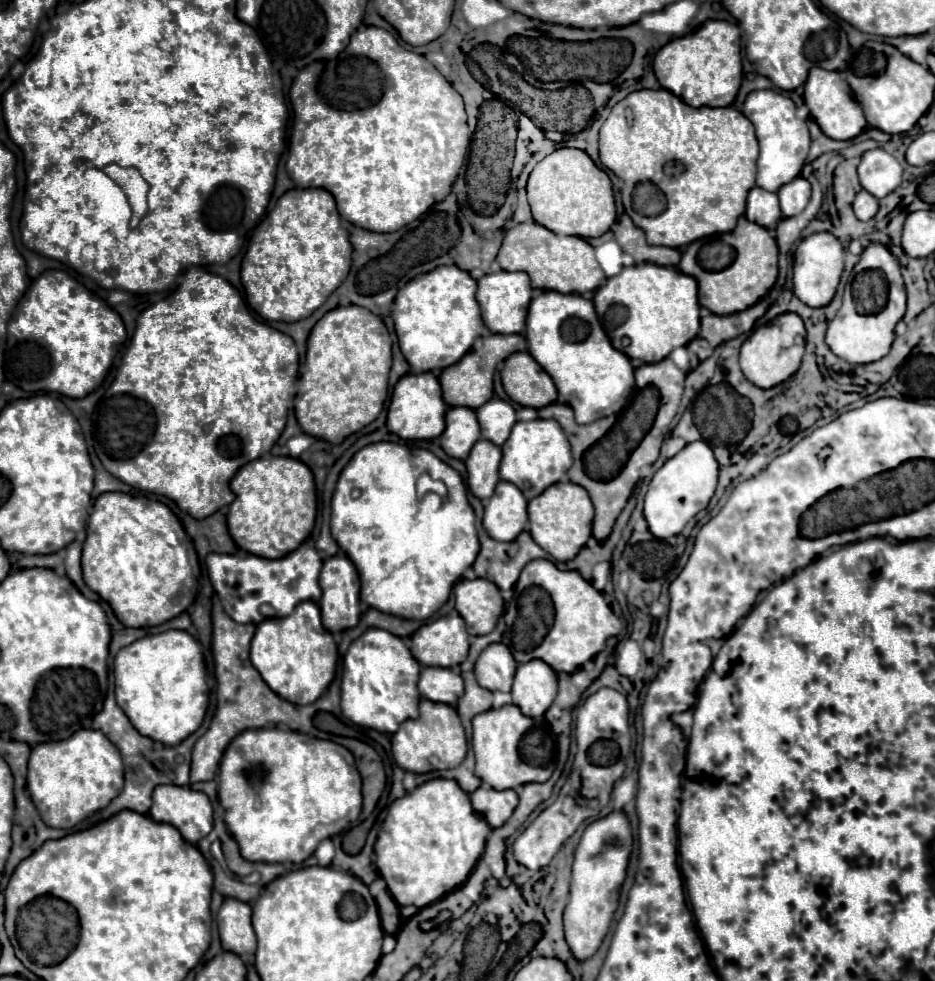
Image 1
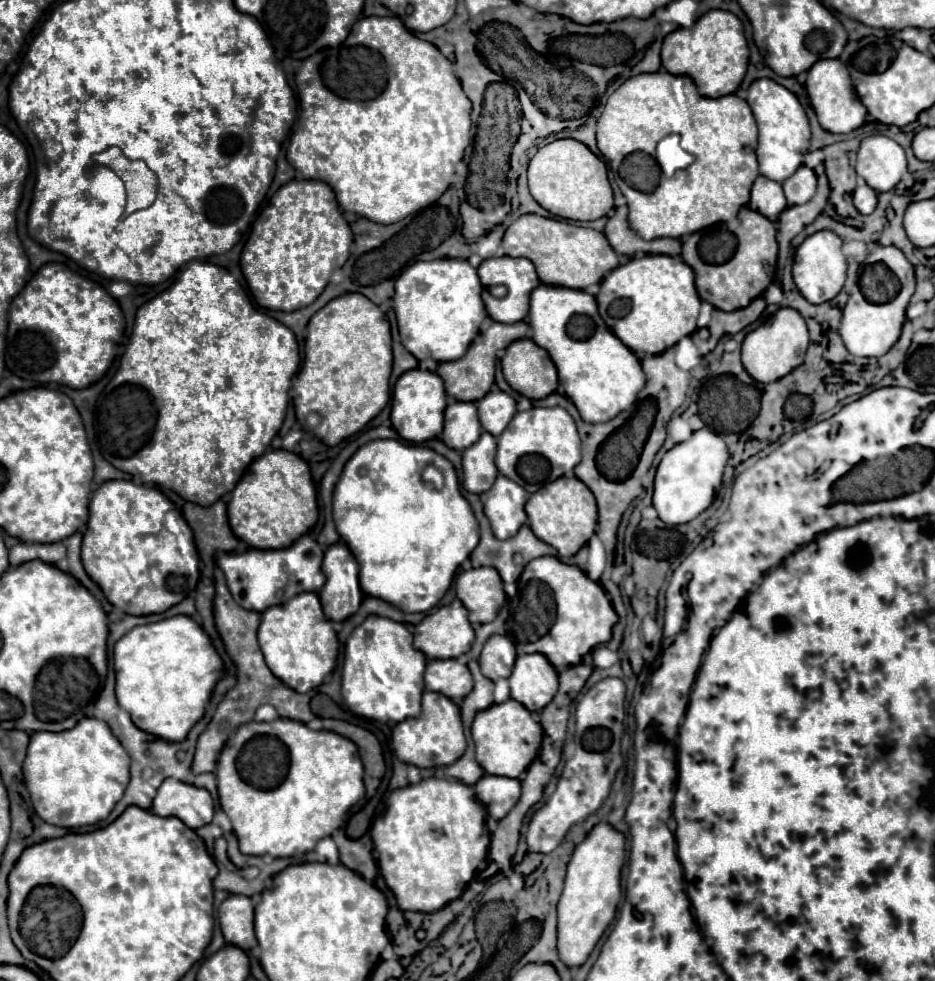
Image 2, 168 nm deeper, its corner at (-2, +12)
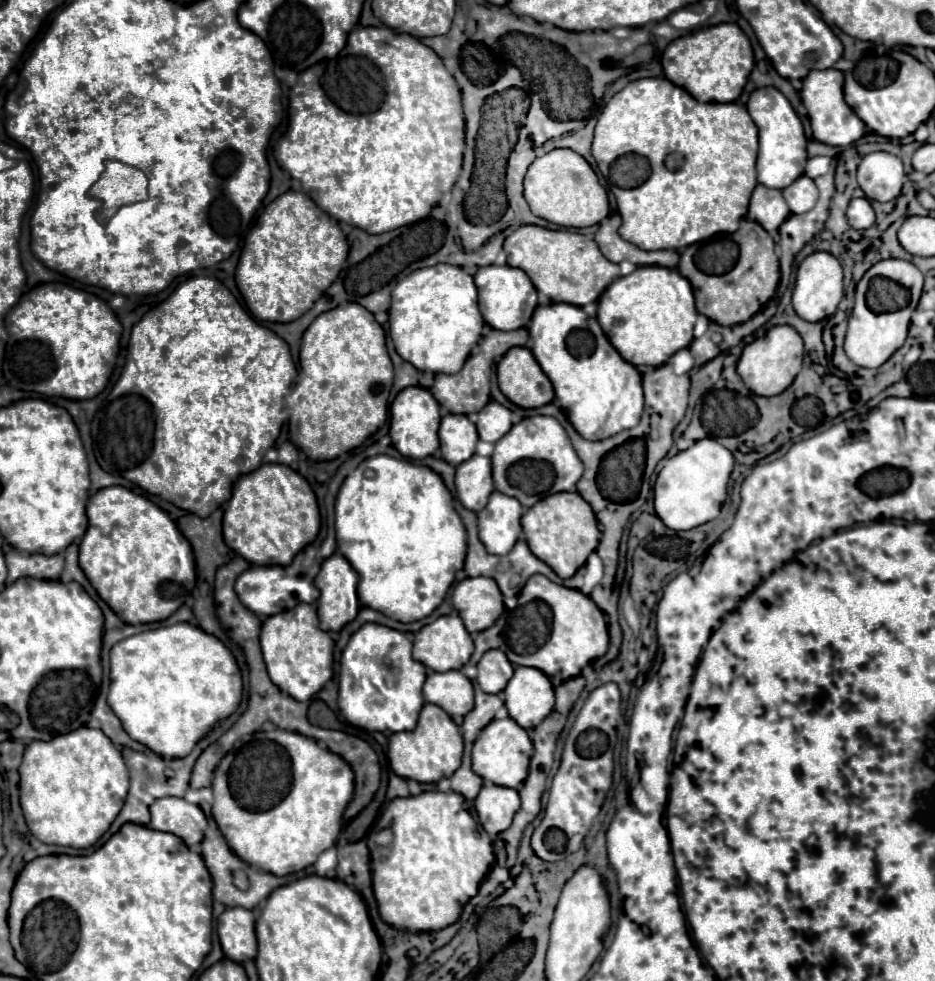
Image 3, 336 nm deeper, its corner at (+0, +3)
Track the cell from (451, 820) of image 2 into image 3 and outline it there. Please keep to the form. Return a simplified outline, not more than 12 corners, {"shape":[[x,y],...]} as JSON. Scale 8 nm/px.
{"shape":[[392,799],[368,833],[396,929],[458,919],[496,863],[474,803]]}

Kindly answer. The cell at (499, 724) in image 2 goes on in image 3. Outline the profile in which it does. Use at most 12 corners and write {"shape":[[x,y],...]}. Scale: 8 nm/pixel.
{"shape":[[510,717],[494,719],[472,747],[472,769],[518,787],[534,747]]}

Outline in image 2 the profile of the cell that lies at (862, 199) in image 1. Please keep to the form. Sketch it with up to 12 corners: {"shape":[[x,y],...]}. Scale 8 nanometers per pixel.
{"shape":[[858,182],[854,190],[854,206],[860,214],[874,212],[878,194]]}

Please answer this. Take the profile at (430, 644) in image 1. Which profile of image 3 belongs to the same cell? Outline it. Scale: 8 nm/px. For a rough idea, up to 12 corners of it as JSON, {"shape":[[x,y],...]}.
{"shape":[[454,611],[416,633],[432,671],[466,665],[472,637]]}

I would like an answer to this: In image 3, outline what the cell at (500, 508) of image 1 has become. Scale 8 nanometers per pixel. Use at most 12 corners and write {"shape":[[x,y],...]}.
{"shape":[[494,491],[478,513],[488,553],[506,555],[522,533],[518,499]]}

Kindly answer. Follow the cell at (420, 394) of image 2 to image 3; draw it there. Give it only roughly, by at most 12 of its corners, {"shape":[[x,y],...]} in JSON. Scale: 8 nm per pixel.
{"shape":[[424,387],[390,405],[390,437],[408,459],[438,449],[440,405]]}

